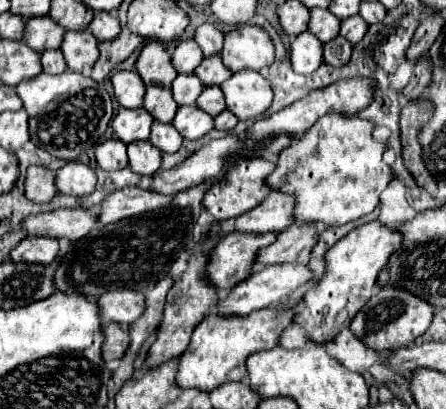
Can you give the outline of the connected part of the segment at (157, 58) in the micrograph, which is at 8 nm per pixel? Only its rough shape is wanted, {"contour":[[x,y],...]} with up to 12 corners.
{"contour":[[154,40],[136,70],[146,86],[170,88],[176,70]]}

